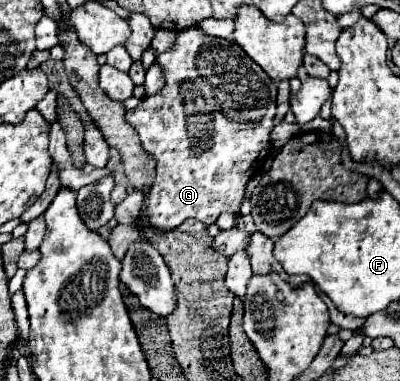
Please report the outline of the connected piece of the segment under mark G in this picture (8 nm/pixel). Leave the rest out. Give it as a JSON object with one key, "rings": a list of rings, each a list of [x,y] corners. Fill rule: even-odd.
{"rings":[[[198,26],[178,32],[174,48],[158,54],[156,62],[166,76],[164,88],[144,98],[138,108],[126,112],[126,122],[138,132],[144,152],[156,162],[156,176],[140,220],[156,232],[174,230],[188,218],[210,226],[224,210],[238,212],[246,184],[262,170],[268,158],[270,130],[276,116],[276,82],[234,40],[208,36]]]}

